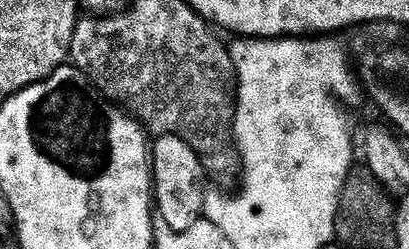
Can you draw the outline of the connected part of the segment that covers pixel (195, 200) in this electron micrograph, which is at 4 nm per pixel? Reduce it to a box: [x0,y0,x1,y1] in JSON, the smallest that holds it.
[152,136,206,232]

